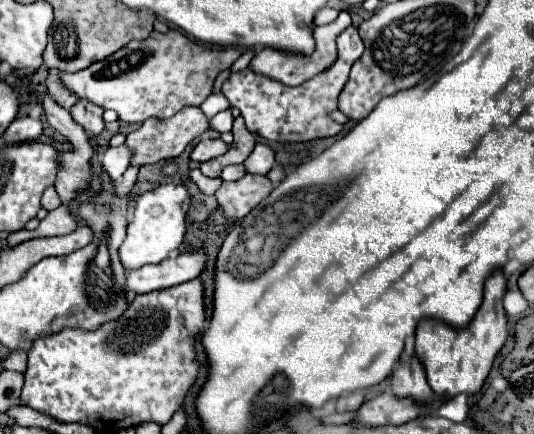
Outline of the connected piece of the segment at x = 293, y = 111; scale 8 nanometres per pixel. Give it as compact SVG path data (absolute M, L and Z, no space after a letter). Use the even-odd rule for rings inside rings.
M349 26L345 32L337 36L337 60L305 84L285 86L263 74L255 74L251 68L245 68L241 72L231 72L231 76L223 82L221 92L233 108L241 110L247 128L253 134L263 136L265 140L281 144L307 144L319 138L337 136L343 126L331 120L331 112L339 108L339 92L345 88L349 80L349 70L361 54L363 42L357 34L357 28Z

